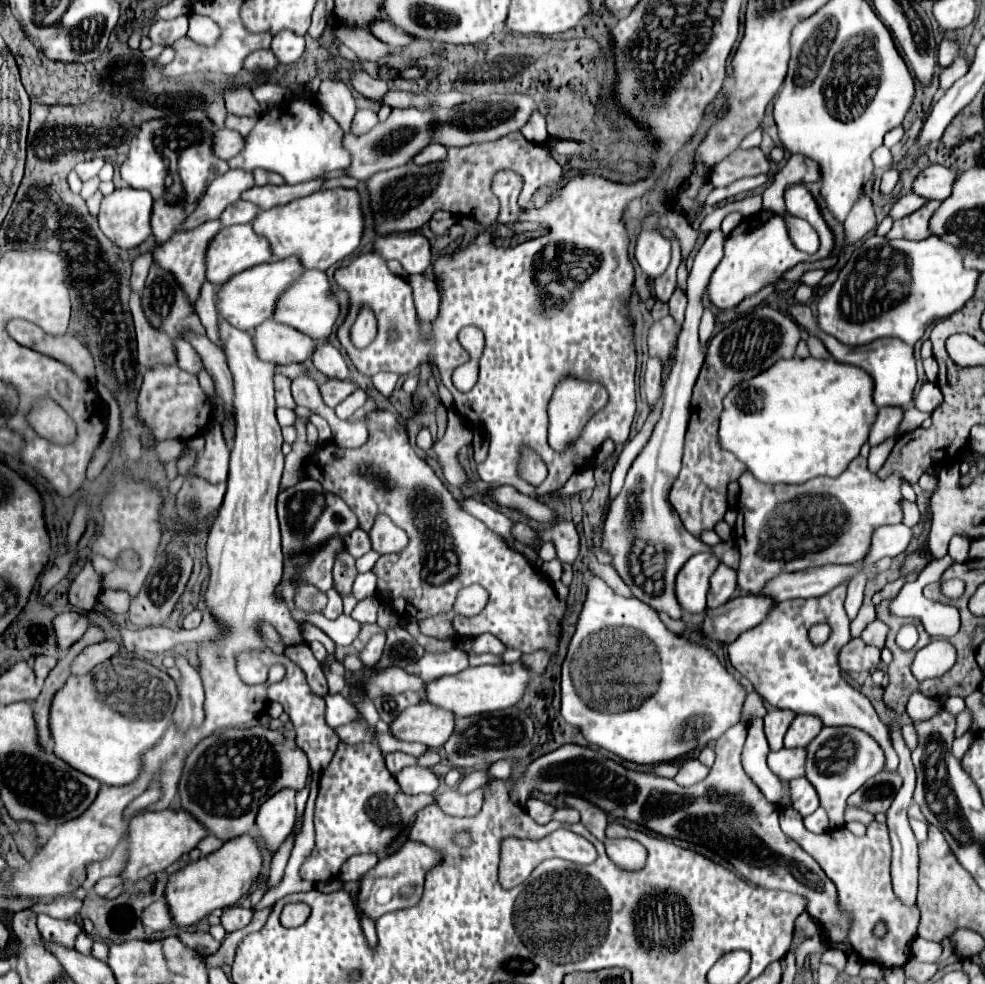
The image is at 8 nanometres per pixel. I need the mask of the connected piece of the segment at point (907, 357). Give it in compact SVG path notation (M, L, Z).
M795 304L791 308L791 314L793 314L795 322L801 328L805 328L805 332L809 336L815 336L815 338L819 338L825 344L825 348L831 352L831 356L837 362L859 366L859 368L863 368L865 372L869 372L873 376L873 382L875 382L873 400L875 400L875 404L879 408L881 406L907 406L911 402L911 394L913 394L913 388L917 384L917 368L915 368L915 356L913 356L913 346L911 344L905 344L903 340L897 340L897 338L881 338L881 340L873 340L873 344L849 348L849 346L841 344L837 338L825 334L819 328L817 316L811 312L809 306Z

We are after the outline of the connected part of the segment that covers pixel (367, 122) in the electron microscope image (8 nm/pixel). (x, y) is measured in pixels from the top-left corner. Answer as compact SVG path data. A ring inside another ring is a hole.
M357 110L353 122L351 122L351 132L353 134L365 134L369 132L369 128L373 128L377 124L377 112L375 110Z

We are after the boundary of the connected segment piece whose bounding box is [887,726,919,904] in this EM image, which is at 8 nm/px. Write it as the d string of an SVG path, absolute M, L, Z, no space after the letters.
M897 726L891 728L891 738L893 738L893 748L899 754L899 776L903 776L903 786L897 792L893 804L887 810L887 826L889 826L889 834L891 834L891 844L893 844L893 862L891 862L891 878L893 878L893 890L895 894L905 900L905 904L915 904L915 894L917 894L918 887L918 867L919 867L919 854L918 843L913 836L913 830L907 822L907 808L911 806L911 796L913 796L913 788L915 788L915 768L911 762L911 752L903 742L901 730Z

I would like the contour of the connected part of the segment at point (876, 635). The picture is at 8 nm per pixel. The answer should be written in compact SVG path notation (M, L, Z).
M875 620L873 624L869 624L867 628L865 628L865 632L863 632L863 640L867 642L867 644L871 644L871 646L877 646L879 650L885 646L885 640L887 640L887 624L883 624L883 622L879 622L879 620Z

